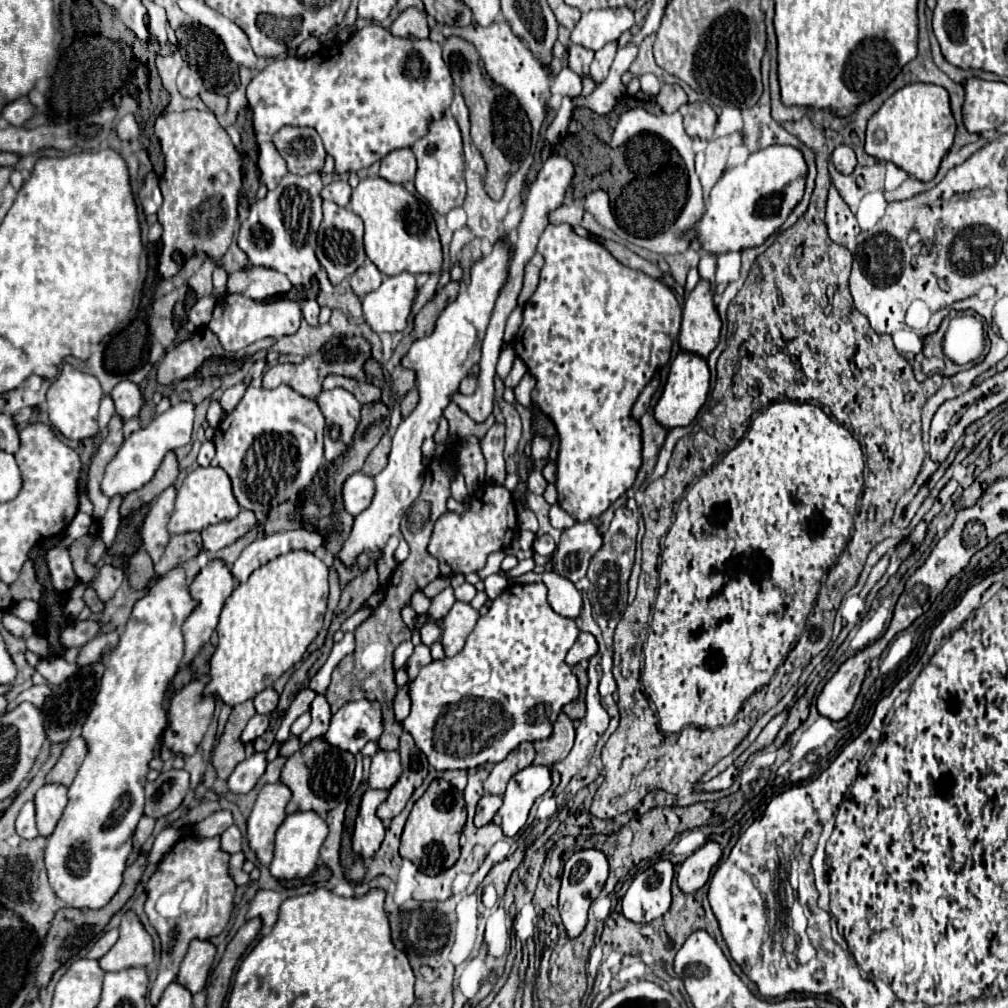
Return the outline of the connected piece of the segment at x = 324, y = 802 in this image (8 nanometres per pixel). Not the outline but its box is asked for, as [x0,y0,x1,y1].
[281,738,355,816]

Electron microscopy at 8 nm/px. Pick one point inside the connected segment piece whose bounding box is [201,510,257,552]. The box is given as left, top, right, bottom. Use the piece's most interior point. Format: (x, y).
(215, 537)

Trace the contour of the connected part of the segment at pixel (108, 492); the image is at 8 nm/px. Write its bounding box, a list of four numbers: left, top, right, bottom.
[101,402,193,498]

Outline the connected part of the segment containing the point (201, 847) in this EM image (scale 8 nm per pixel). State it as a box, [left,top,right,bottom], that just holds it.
[145,832,235,1006]

